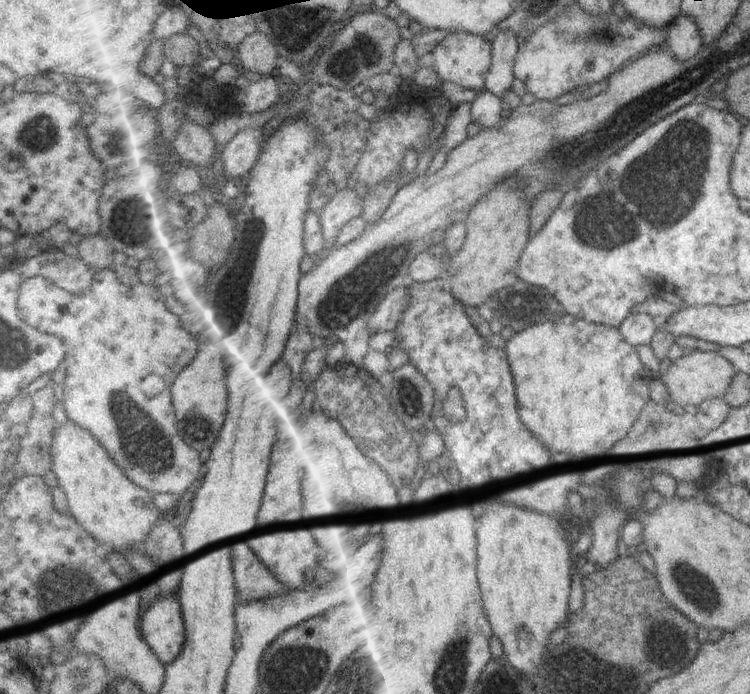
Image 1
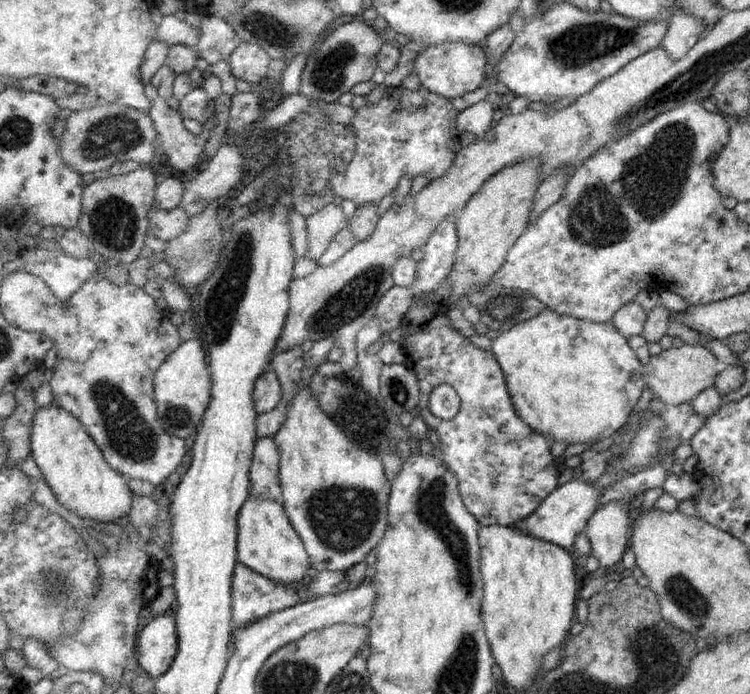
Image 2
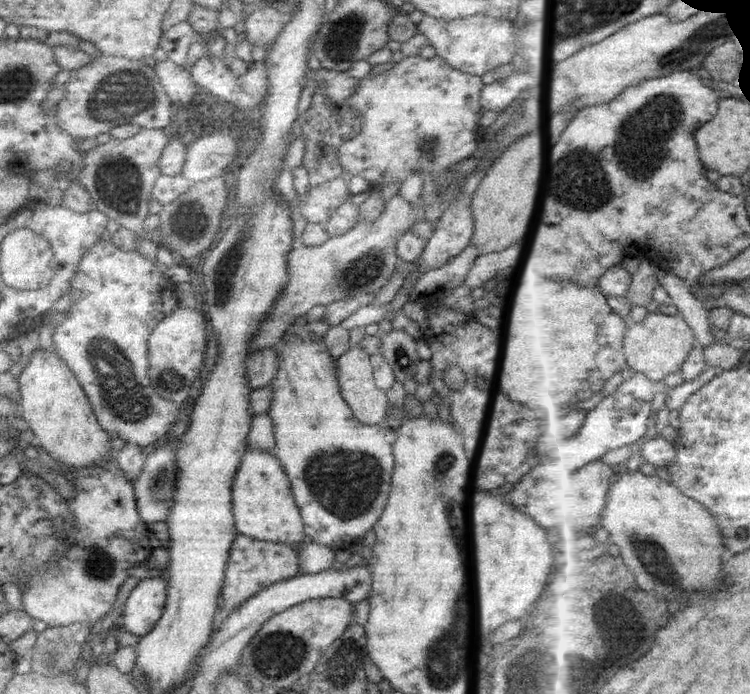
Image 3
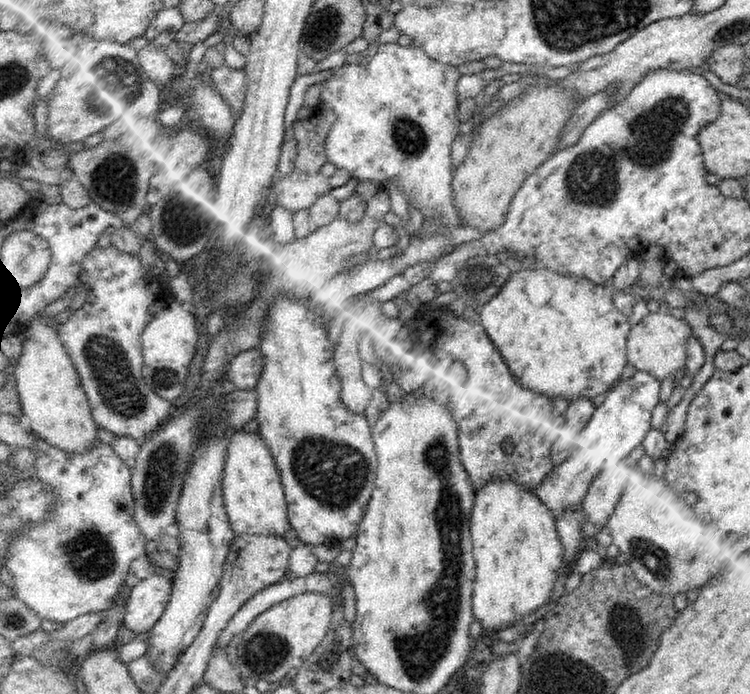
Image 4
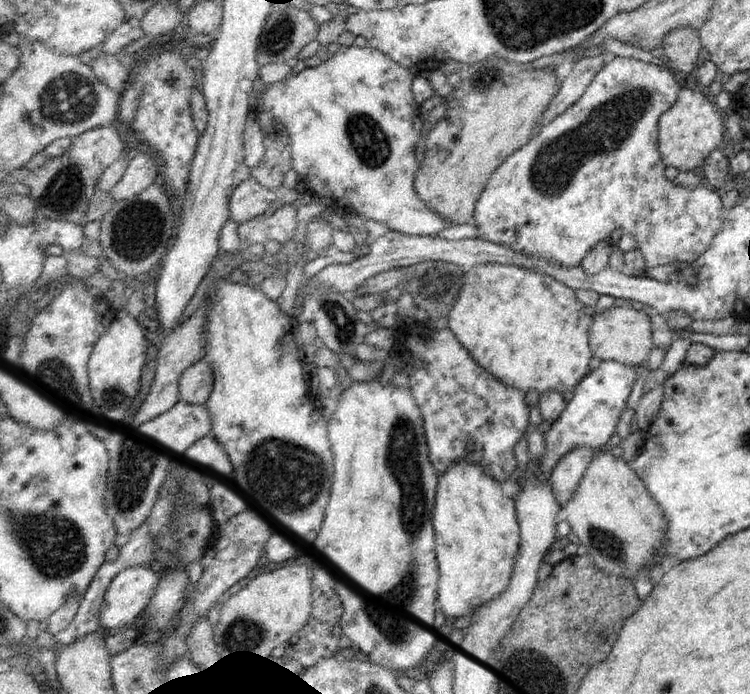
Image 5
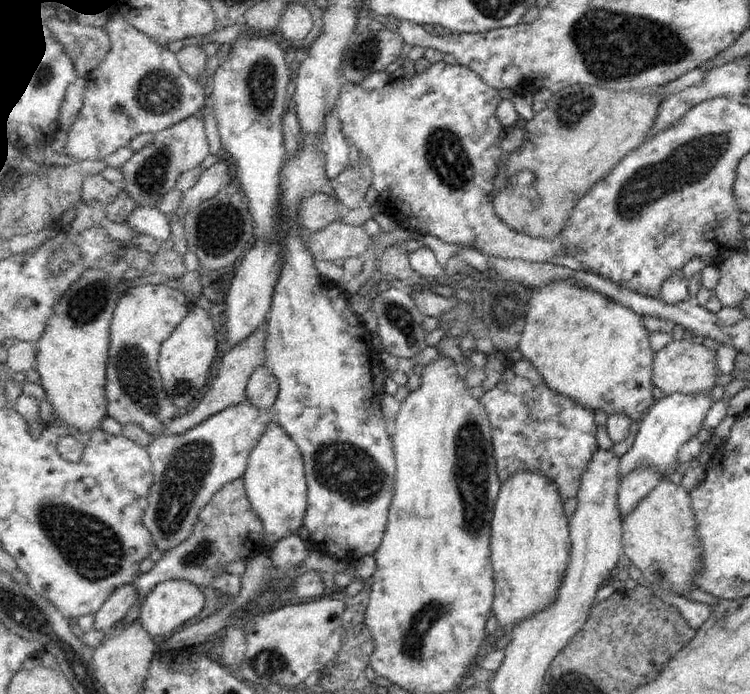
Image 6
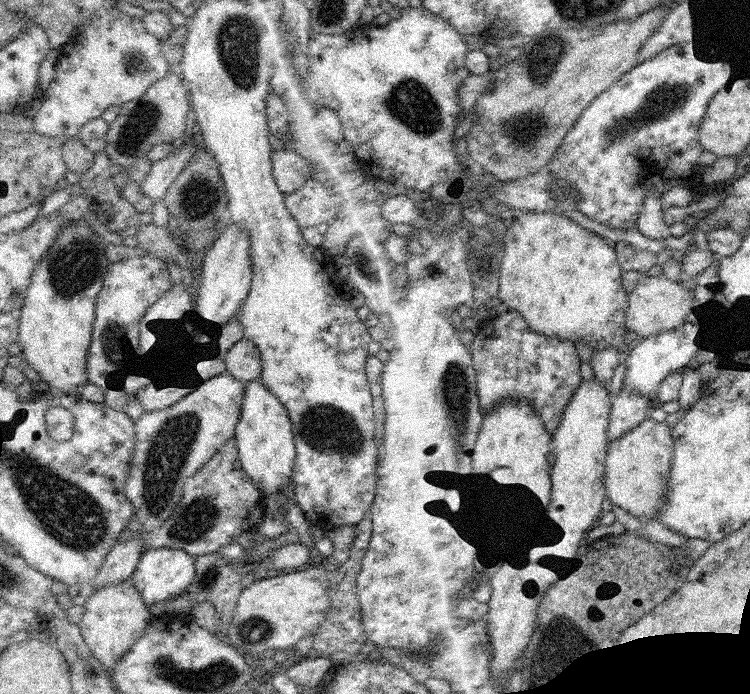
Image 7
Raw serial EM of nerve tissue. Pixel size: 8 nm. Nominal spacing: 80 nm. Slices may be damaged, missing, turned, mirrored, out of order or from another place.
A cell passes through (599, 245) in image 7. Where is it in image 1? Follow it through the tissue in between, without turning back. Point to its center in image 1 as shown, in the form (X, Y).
(581, 387)

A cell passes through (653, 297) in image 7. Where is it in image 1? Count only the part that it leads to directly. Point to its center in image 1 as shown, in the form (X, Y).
(702, 376)

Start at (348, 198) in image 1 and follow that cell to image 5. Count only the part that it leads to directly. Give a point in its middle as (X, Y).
(252, 199)

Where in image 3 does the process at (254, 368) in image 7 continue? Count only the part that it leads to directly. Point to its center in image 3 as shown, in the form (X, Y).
(263, 367)

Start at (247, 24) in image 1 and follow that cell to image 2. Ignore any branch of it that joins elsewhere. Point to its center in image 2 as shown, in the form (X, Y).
(219, 41)

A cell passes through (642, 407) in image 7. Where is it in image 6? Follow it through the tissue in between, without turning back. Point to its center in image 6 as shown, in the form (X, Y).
(632, 492)

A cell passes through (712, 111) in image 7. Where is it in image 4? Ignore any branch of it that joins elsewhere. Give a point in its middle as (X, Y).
(734, 144)

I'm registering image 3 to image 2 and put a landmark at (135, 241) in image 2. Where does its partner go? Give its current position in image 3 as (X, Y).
(142, 202)

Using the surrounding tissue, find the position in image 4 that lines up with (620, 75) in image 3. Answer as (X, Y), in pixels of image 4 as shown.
(633, 79)

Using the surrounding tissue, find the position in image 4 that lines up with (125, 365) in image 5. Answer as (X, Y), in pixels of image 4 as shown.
(171, 348)

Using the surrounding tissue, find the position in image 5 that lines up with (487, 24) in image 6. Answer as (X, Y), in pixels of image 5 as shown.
(393, 1)

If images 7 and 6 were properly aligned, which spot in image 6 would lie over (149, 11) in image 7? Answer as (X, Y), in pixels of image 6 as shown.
(175, 41)

